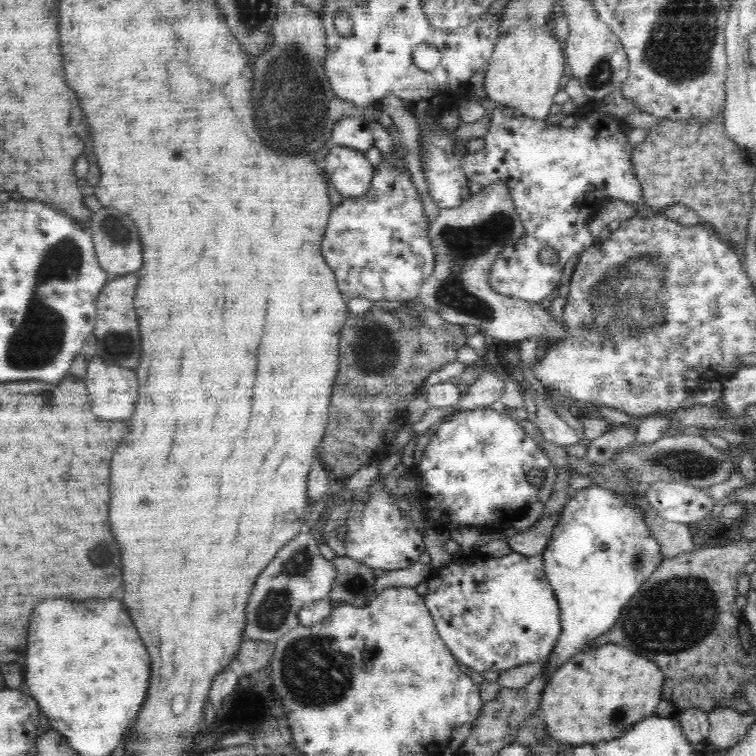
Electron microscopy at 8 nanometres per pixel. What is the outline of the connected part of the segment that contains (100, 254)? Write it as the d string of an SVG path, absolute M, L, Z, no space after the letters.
M102 207L97 212L92 212L88 229L91 231L98 262L111 277L134 273L142 266L143 256L138 240L138 228L126 214L112 207Z

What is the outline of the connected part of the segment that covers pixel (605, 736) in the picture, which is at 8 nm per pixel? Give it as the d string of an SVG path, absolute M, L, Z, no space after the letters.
M618 644L576 654L576 658L570 658L564 668L550 677L539 710L552 738L571 745L620 738L632 724L656 710L664 685L664 673L655 662L640 658Z

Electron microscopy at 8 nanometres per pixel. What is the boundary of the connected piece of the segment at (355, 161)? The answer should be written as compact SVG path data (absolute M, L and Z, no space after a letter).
M330 146L323 170L328 182L334 184L343 198L356 198L366 194L375 171L365 153L345 146Z

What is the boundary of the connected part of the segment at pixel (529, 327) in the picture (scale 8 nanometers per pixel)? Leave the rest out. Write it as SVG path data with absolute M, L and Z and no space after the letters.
M501 180L490 182L456 208L440 209L428 233L435 265L433 273L420 289L419 301L446 322L472 324L480 333L498 342L539 339L550 344L563 339L567 328L560 317L554 319L550 316L548 308L544 309L540 303L503 296L490 285L494 260L506 246L514 247L522 236L524 225L520 222L507 184Z

